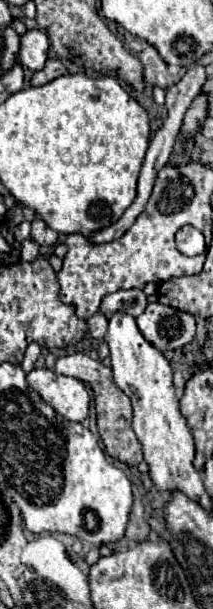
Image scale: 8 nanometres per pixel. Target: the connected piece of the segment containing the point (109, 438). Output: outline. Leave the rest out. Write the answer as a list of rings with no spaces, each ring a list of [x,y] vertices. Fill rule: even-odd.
[[[76,352],[70,356],[62,356],[56,360],[56,374],[64,374],[64,376],[72,376],[78,378],[82,382],[86,382],[92,392],[94,392],[94,406],[96,406],[96,418],[98,418],[98,432],[100,438],[106,446],[106,452],[120,460],[126,462],[130,466],[138,466],[142,462],[142,446],[132,430],[132,408],[130,408],[130,398],[114,384],[112,378],[112,370],[108,366],[104,366],[100,360],[92,360],[90,356]]]

